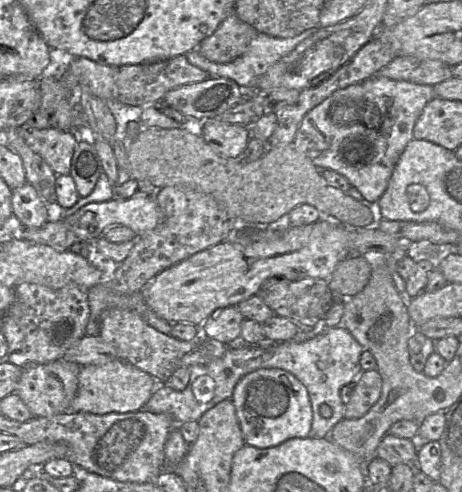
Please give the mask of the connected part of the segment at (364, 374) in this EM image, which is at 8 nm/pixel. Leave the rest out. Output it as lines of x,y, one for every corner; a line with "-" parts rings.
377,369
362,371
357,377
350,397
346,397
345,415
347,419
364,416
378,401
382,391
382,378

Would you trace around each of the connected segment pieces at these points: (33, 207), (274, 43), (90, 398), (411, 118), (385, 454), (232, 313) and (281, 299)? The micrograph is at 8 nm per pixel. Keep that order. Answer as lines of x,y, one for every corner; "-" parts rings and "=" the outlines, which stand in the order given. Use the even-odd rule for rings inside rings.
28,182
12,190
11,207
12,213
26,227
39,228
50,219
48,205
=
319,27
306,30
289,38
279,38
259,33
249,44
246,52
229,63
216,63
205,58
197,49
188,52
185,57
192,65
206,71
210,78
228,78
235,81
244,91
255,91
257,80
277,61
291,53
304,39
310,37
=
120,358
104,365
81,366
78,388
71,402
70,410
98,415
110,412
139,411
145,406
157,386
158,382
148,372
=
373,76
363,82
335,91
302,120
294,145
314,165
344,176
369,204
377,203
384,194
393,170
408,143
414,126
428,102
435,98
431,85
=
386,434
380,441
375,456
385,460
392,467
398,464
408,464
418,470
418,455
412,439
405,439
=
237,306
215,310
200,327
200,332
209,340
223,344
235,344
241,341
241,325
244,320
=
269,278
262,284
256,295
262,298
273,310
274,314
290,318
301,325
301,327
321,325
336,299
330,288
329,281
320,278
304,278
300,280

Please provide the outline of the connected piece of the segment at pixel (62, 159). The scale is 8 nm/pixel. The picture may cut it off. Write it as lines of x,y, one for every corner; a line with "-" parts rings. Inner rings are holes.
57,127
23,129
23,139
58,175
70,174
71,161
78,137
74,131

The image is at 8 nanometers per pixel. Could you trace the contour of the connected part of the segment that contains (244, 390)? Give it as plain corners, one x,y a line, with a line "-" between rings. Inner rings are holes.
261,368
248,373
236,384
231,399
248,445
270,448
290,438
310,436
313,412
308,390
290,372
278,368

